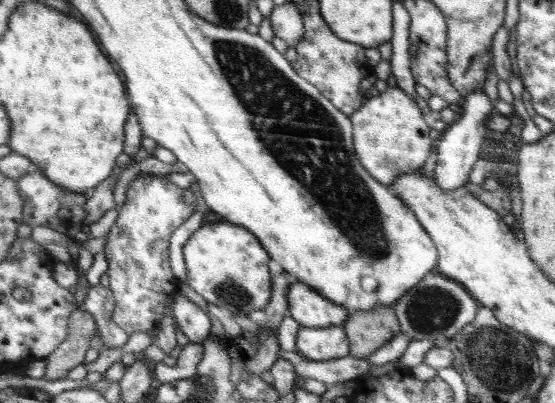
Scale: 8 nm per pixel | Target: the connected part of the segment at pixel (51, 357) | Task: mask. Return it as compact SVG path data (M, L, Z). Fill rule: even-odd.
M77 308L68 320L68 332L64 344L59 344L45 358L46 372L44 379L50 381L65 379L69 371L84 361L84 356L90 348L90 340L95 334L96 318L84 308Z

